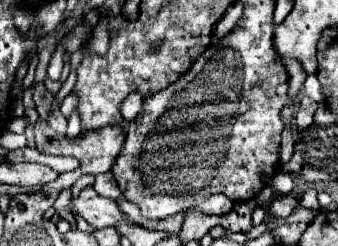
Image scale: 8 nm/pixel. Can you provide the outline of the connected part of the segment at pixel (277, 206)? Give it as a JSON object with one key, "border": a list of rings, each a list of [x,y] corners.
{"border":[[[287,195],[287,197],[277,199],[277,201],[273,203],[273,207],[269,209],[269,213],[273,213],[273,215],[279,217],[279,219],[287,219],[287,217],[295,211],[295,207],[299,207],[299,201],[297,201],[295,197]]]}

